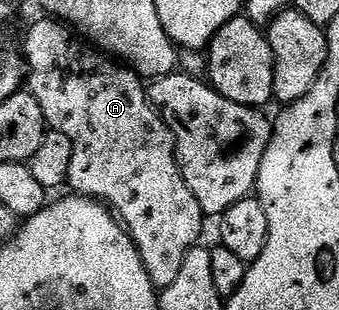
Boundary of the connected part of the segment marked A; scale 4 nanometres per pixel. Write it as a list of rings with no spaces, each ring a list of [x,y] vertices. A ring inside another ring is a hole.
[[[50,16],[43,17],[43,19],[43,22],[36,23],[26,34],[24,62],[28,67],[28,89],[30,93],[36,96],[36,100],[40,104],[40,108],[46,117],[47,127],[56,132],[64,132],[64,136],[68,136],[68,140],[72,140],[74,155],[72,156],[72,168],[70,169],[69,189],[74,189],[71,191],[75,195],[92,198],[105,204],[117,215],[121,225],[126,227],[126,233],[136,244],[148,276],[159,291],[164,291],[168,288],[168,284],[175,282],[176,276],[184,264],[184,256],[188,256],[188,252],[193,246],[199,245],[201,238],[198,237],[202,234],[202,221],[204,221],[200,204],[196,200],[196,196],[192,196],[192,188],[188,188],[186,177],[182,175],[182,167],[178,161],[178,143],[174,141],[168,124],[159,116],[158,109],[151,104],[147,87],[134,69],[121,61],[115,60],[113,57],[99,52],[97,49],[87,48],[83,39],[71,27],[61,21]]]

